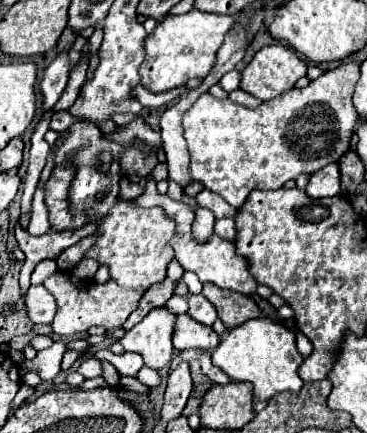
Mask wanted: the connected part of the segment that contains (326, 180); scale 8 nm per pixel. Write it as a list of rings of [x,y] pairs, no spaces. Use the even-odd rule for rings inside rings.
[[[327,165],[319,169],[319,173],[313,173],[309,177],[305,193],[313,199],[323,199],[323,197],[333,197],[339,193],[339,167],[337,165]]]

